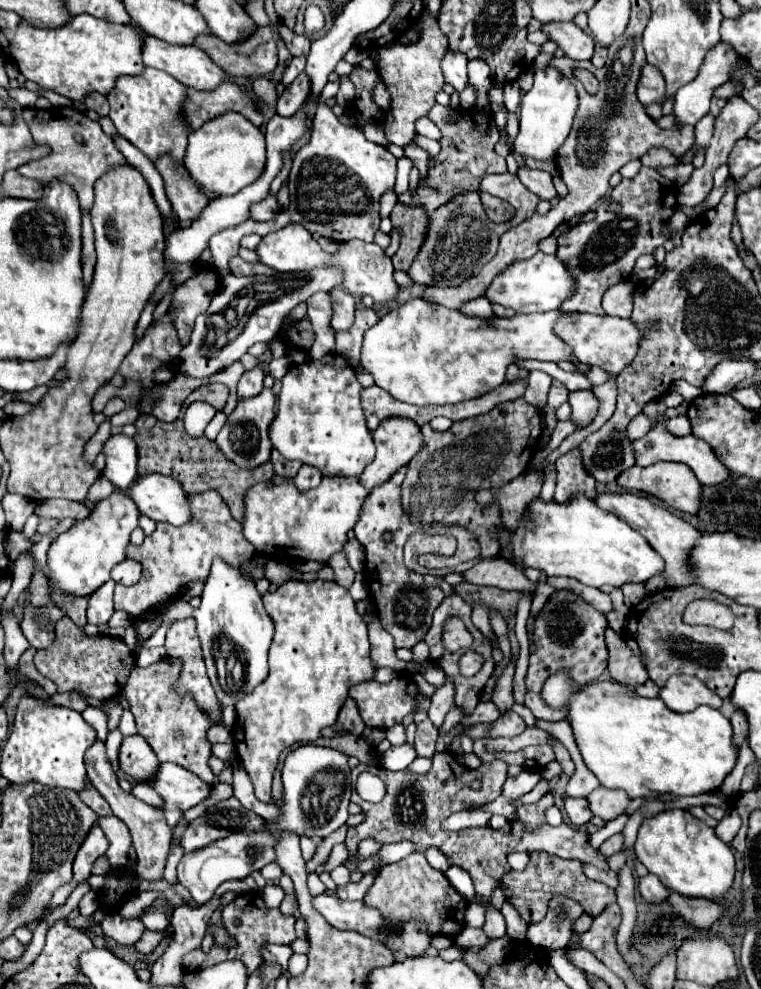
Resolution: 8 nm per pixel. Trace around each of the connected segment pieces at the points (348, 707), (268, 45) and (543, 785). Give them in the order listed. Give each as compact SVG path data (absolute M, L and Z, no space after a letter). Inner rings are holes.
M348 697L346 703L344 703L344 707L342 707L342 711L340 711L340 715L338 715L338 723L334 727L324 729L322 735L324 737L334 737L338 733L352 733L352 735L360 737L362 731L364 731L364 727L366 725L364 725L364 721L360 721L360 713L356 709L356 703L350 701L350 697Z
M272 25L272 29L260 27L258 33L244 43L228 45L218 37L202 37L196 41L196 47L204 49L204 53L216 61L216 65L220 65L230 77L262 77L272 73L278 63L278 37L278 29Z
M540 781L530 793L526 793L524 799L518 799L516 805L522 805L522 803L536 803L536 801L540 801L546 793L550 793L550 785L548 785L548 781Z

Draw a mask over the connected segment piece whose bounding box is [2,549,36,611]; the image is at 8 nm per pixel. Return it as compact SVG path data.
M30 549L24 551L24 553L20 553L20 557L14 561L14 565L16 565L16 569L14 569L14 575L12 575L12 579L14 579L14 581L12 581L12 589L10 589L8 597L4 599L2 611L14 609L18 595L24 593L26 587L30 585L30 577L32 577L32 573L34 573L34 569L36 569L36 561L34 561Z

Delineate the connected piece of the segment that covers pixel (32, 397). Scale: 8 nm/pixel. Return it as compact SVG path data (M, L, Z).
M46 385L38 386L27 392L17 392L14 396L14 401L23 401L31 404L36 404L48 392Z

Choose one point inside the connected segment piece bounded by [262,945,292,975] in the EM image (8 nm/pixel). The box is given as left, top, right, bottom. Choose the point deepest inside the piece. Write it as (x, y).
(280, 954)

